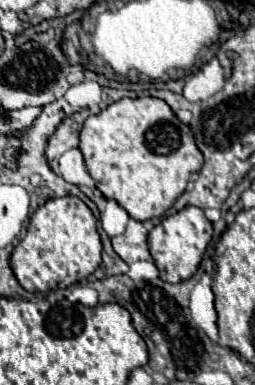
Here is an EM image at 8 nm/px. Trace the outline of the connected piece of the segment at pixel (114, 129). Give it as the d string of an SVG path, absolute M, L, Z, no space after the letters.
M125 97L111 103L101 113L91 115L83 123L79 135L79 151L85 157L85 165L95 181L95 187L103 193L105 199L117 201L135 221L161 217L165 211L169 211L177 201L177 197L185 191L191 175L197 173L203 165L203 155L195 145L191 129L173 115L173 111L165 101L153 97L139 97L139 99Z

